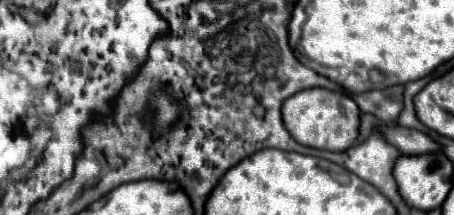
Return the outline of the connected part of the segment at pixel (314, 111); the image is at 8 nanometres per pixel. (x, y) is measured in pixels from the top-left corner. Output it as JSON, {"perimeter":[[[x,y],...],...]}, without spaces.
{"perimeter":[[[307,88],[307,90],[297,92],[295,96],[287,98],[283,102],[281,112],[283,112],[283,122],[287,124],[287,130],[303,146],[343,152],[343,150],[351,148],[359,138],[361,110],[353,102],[353,98],[349,98],[341,92],[333,92],[327,88]]]}

